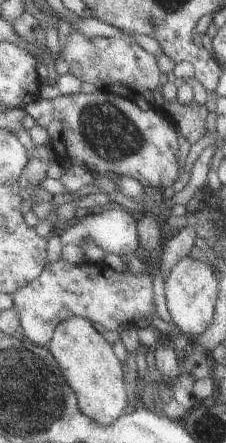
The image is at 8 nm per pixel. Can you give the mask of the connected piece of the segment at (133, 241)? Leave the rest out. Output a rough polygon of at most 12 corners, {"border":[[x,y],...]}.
{"border":[[124,208],[83,211],[59,234],[64,245],[90,240],[106,253],[134,254],[138,215]]}

